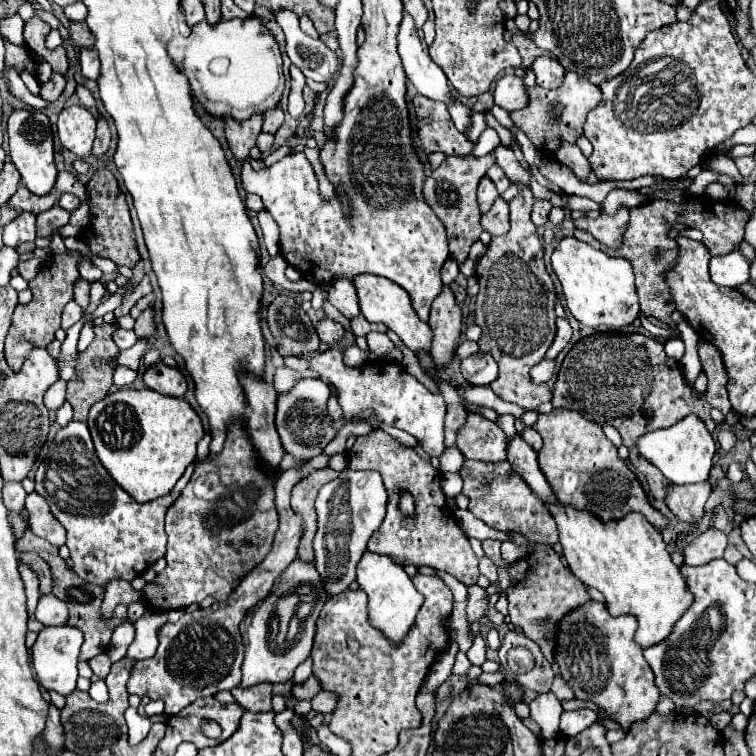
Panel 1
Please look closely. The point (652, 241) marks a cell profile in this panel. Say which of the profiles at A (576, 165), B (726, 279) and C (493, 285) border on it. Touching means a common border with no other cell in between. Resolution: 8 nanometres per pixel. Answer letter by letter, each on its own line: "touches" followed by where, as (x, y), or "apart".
A: apart
B: touches (725, 253)
C: apart

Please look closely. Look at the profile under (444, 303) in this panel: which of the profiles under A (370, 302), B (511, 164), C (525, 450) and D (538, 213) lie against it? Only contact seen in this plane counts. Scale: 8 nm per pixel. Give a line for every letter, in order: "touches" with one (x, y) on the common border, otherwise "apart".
A: touches (431, 335)
B: apart
C: apart
D: apart

